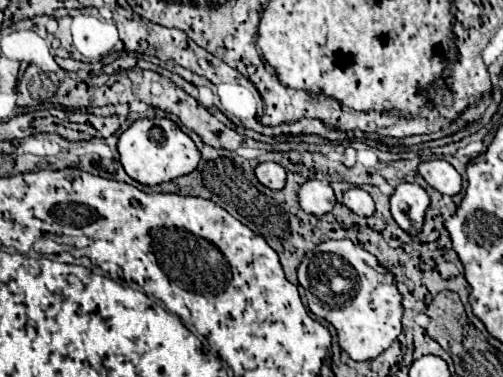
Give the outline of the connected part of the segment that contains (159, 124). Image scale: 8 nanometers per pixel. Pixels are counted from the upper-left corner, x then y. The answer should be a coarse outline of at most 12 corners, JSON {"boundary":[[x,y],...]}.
{"boundary":[[170,118],[118,140],[126,174],[148,186],[190,174],[200,152]]}

